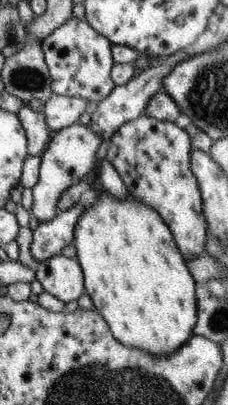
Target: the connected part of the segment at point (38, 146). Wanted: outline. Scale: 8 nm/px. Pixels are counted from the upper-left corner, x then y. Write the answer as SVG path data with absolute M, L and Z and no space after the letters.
M24 105L17 114L20 115L20 119L24 119L23 128L27 131L28 151L32 156L41 156L52 136L45 113L34 111L29 105Z

